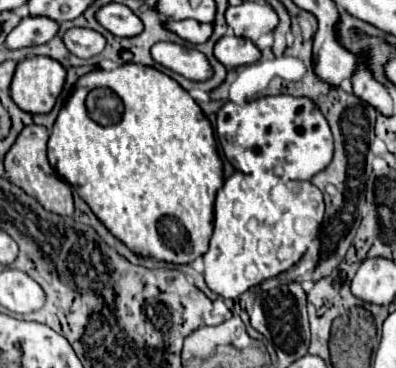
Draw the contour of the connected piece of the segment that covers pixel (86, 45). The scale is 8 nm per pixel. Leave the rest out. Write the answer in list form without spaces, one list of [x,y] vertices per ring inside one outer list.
[[[70,29],[64,33],[64,43],[66,47],[80,59],[88,59],[94,57],[98,53],[104,51],[106,47],[106,37],[100,35],[98,31],[90,31],[90,29]]]

